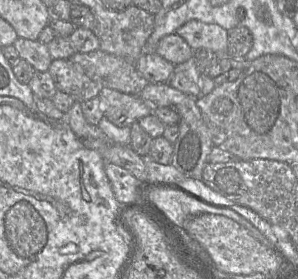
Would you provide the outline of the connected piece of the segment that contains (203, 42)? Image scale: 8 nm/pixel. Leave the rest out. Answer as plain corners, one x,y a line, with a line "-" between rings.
191,20
177,29
176,34
181,36
193,50
209,49
217,55
226,55
228,48
228,31
217,24

